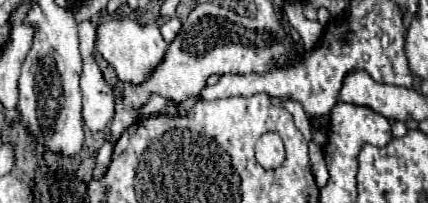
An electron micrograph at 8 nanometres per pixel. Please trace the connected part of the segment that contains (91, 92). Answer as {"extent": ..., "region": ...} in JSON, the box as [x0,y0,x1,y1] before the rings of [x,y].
{"extent":[80,59,114,131],"region":[[[84,59],[84,71],[80,75],[82,89],[82,117],[90,131],[102,131],[114,115],[112,87],[102,77],[94,59]]]}

